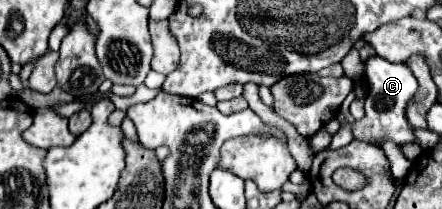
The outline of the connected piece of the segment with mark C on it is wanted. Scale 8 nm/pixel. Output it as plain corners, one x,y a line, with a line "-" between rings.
374,55
374,57
366,59
366,79
370,83
370,93
364,99
366,115
364,115
364,119
360,119
360,121
356,121
352,125
354,139
372,143
376,147
382,147
382,143
386,139
394,141
394,143
416,141
412,129
410,129
410,125
408,125
408,121
404,117
406,105
408,105
408,101
414,97
414,93
418,89
416,77
408,69
408,65
404,65
404,63
396,65
396,63
390,63
390,61
382,59
382,57
378,57
378,55

